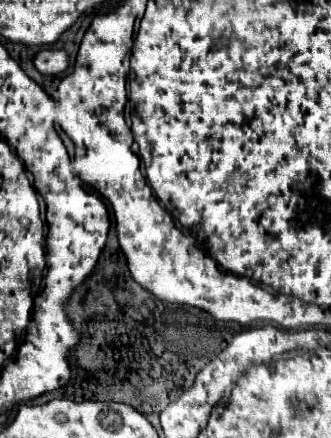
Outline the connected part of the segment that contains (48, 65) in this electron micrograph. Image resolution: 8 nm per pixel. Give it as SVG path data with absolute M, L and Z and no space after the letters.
M42 49L34 57L34 65L44 75L58 75L68 67L68 53L64 49Z

